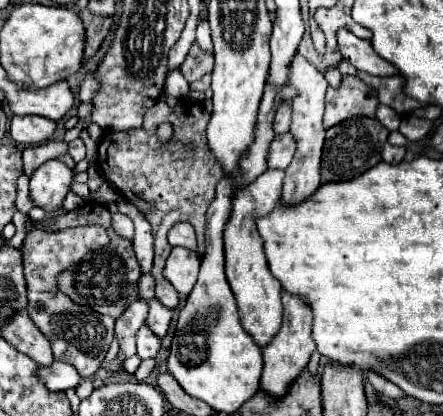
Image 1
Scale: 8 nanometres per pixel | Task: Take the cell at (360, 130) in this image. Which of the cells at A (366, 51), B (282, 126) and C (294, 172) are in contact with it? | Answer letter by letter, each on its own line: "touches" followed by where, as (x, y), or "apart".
A: apart
B: apart
C: touches (321, 156)

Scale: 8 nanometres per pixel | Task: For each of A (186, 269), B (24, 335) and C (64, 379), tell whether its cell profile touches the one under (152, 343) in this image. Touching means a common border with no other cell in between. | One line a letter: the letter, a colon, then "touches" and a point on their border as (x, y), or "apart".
A: apart
B: apart
C: apart

